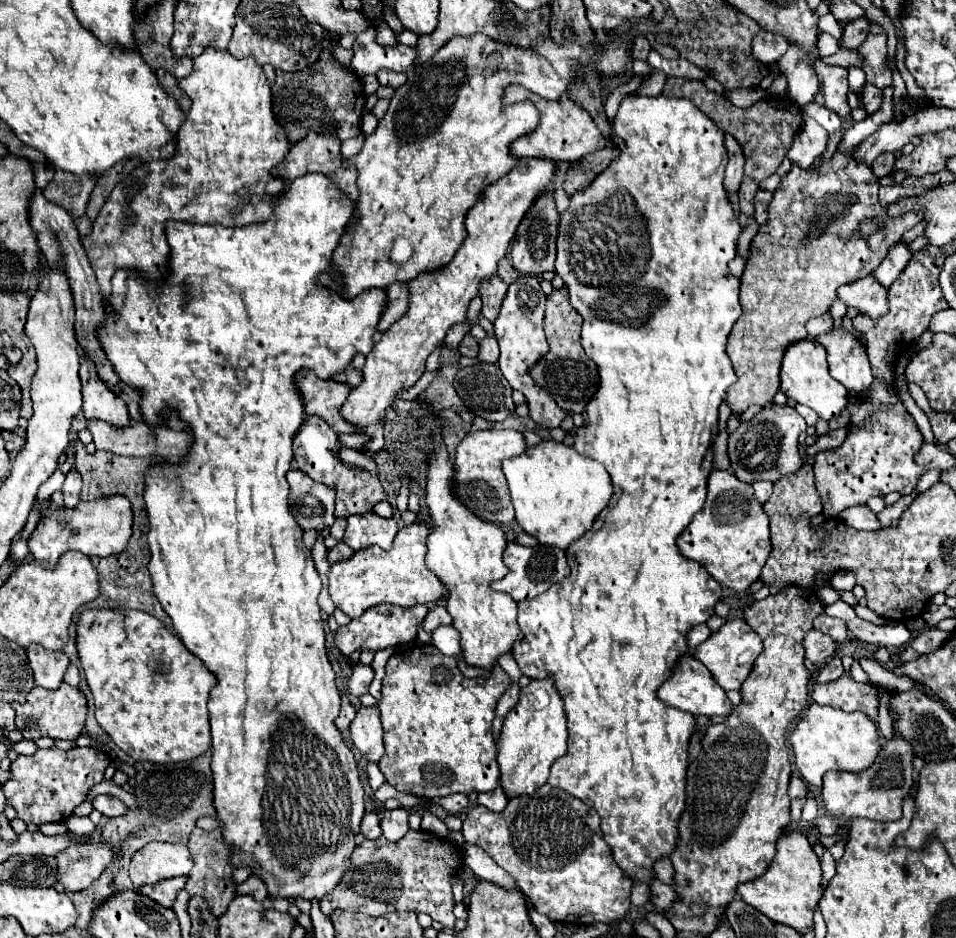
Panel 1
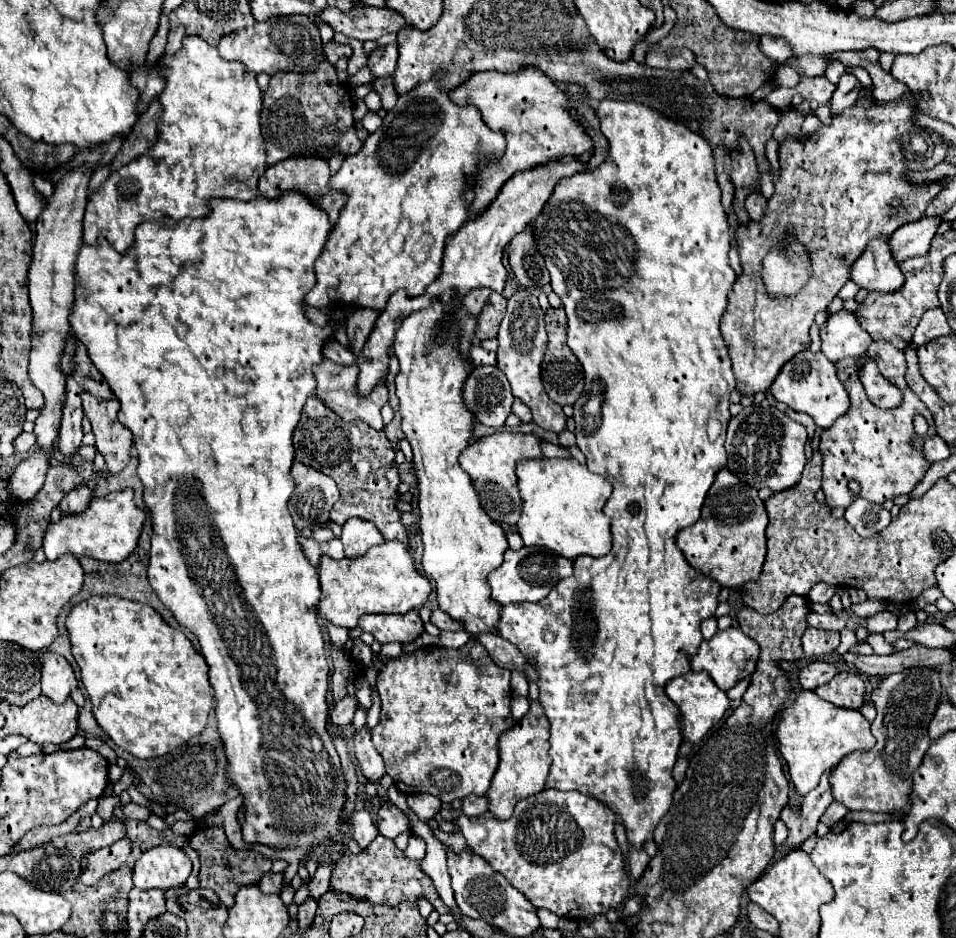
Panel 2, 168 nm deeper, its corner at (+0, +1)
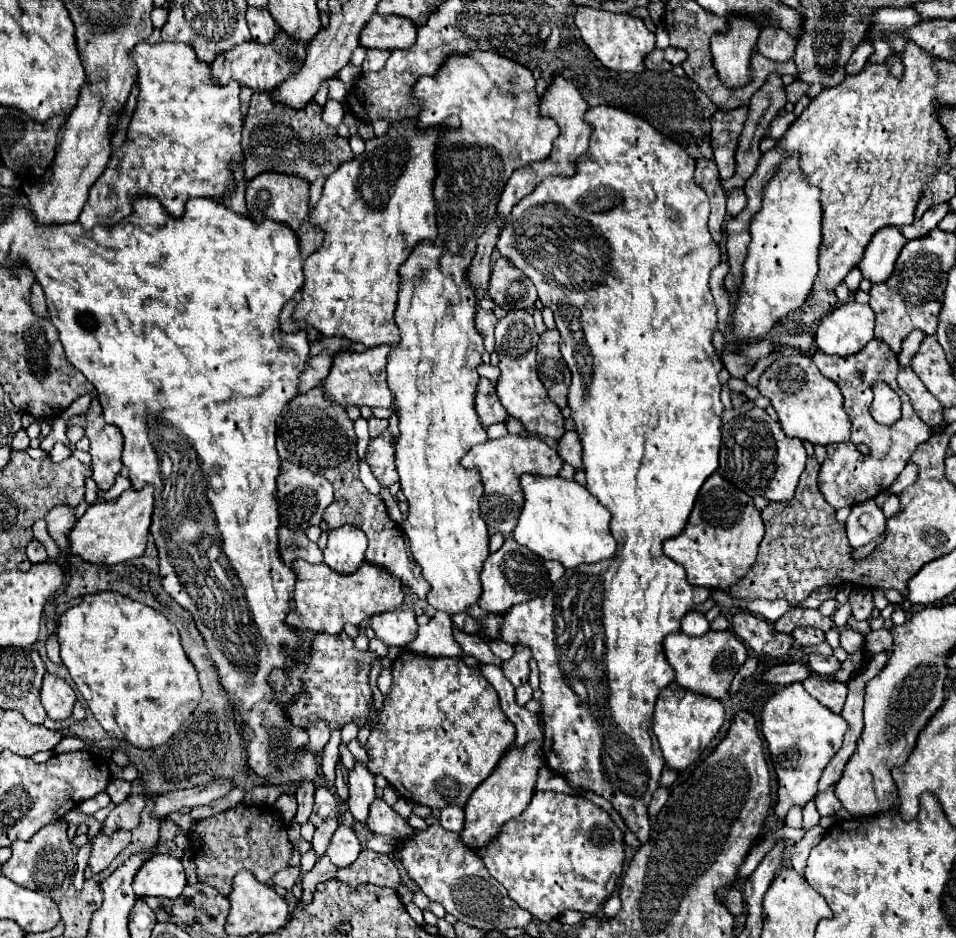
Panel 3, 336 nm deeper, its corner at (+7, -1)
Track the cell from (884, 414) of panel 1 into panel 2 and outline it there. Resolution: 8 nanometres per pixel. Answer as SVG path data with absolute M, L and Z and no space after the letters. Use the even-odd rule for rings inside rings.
M875 341L869 347L869 357L875 357L879 373L893 383L903 393L903 405L883 411L875 407L859 377L857 367L853 359L845 359L837 363L837 375L843 387L847 389L851 397L849 411L831 425L831 429L825 429L821 435L821 457L823 457L823 493L829 507L849 507L853 497L849 497L847 483L851 479L861 483L861 497L873 501L873 503L885 503L887 499L895 499L899 495L907 495L913 491L913 487L923 479L931 463L923 455L923 441L925 437L935 435L933 417L927 411L927 407L915 397L915 393L905 383L907 373L907 361L903 351L895 349L887 341ZM915 415L923 415L929 423L929 431L925 435L917 435L913 431L913 419Z

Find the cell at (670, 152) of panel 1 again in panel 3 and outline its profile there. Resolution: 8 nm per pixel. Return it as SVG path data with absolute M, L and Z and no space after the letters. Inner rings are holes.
M590 107L584 115L584 121L592 127L590 147L586 155L582 155L576 161L576 173L572 177L548 177L544 179L532 195L522 199L510 215L508 225L504 225L500 239L496 243L496 249L512 267L520 269L524 277L532 279L538 299L544 307L552 309L556 327L560 331L560 351L562 357L572 371L572 385L568 389L568 407L572 409L572 419L576 423L576 433L582 439L584 447L584 469L586 469L586 489L610 511L610 531L614 539L618 541L618 551L614 559L600 561L594 565L578 565L576 569L568 569L564 577L548 591L546 597L532 599L528 603L518 603L510 607L502 617L502 639L506 643L522 643L532 649L532 657L538 663L540 669L540 689L542 689L542 721L544 721L544 757L548 761L548 767L556 771L558 775L564 775L564 779L572 781L574 785L594 791L608 799L614 809L622 815L624 823L630 827L632 833L640 839L644 845L650 835L650 823L648 823L648 803L652 799L652 791L658 789L660 773L664 769L662 751L658 747L658 741L654 733L650 733L652 725L652 711L654 703L658 699L660 689L668 687L674 681L674 671L668 665L662 649L662 641L670 633L680 631L682 617L692 609L696 603L704 603L708 599L710 589L696 587L686 581L686 571L672 559L668 559L662 551L662 543L668 537L678 535L688 515L694 507L694 499L702 487L702 483L718 469L718 449L720 449L720 427L722 427L722 403L720 403L720 381L718 373L722 369L722 363L718 361L714 347L712 347L712 333L716 329L716 305L708 287L708 279L712 269L720 263L720 249L714 243L710 231L708 231L708 215L710 205L706 193L694 183L694 165L696 161L686 153L684 147L678 143L666 139L662 133L658 133L648 121L620 111L616 107Z

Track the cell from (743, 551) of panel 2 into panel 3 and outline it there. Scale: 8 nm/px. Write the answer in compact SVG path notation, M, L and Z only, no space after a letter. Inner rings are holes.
M712 473L696 497L684 531L664 543L664 553L684 565L688 583L726 591L754 565L762 537L764 523L760 511L752 505L752 497L732 487L718 473Z

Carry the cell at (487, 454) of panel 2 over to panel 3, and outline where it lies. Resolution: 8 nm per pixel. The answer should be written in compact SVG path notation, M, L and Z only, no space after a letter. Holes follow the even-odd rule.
M506 435L502 439L486 441L480 445L474 445L466 457L462 459L464 467L478 467L482 483L484 483L484 495L480 499L480 513L486 521L486 527L490 533L502 533L508 537L514 527L516 519L524 505L524 493L520 487L520 477L524 473L544 475L544 477L556 477L564 465L562 457L556 449L548 447L538 437L526 437L526 435Z

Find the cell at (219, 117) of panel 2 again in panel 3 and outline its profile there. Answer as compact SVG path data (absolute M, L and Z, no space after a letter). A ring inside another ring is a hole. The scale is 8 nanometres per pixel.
M138 43L130 57L134 59L138 69L138 103L126 133L126 141L118 147L104 173L96 179L90 187L90 197L80 213L80 223L88 231L94 225L114 225L126 219L132 213L130 197L148 193L160 199L164 209L180 217L184 213L184 203L192 197L212 197L222 199L224 193L234 189L234 179L230 171L230 163L240 161L242 147L240 147L240 131L242 131L242 113L240 113L240 85L228 83L218 85L212 79L210 67L196 59L196 53L186 43Z

